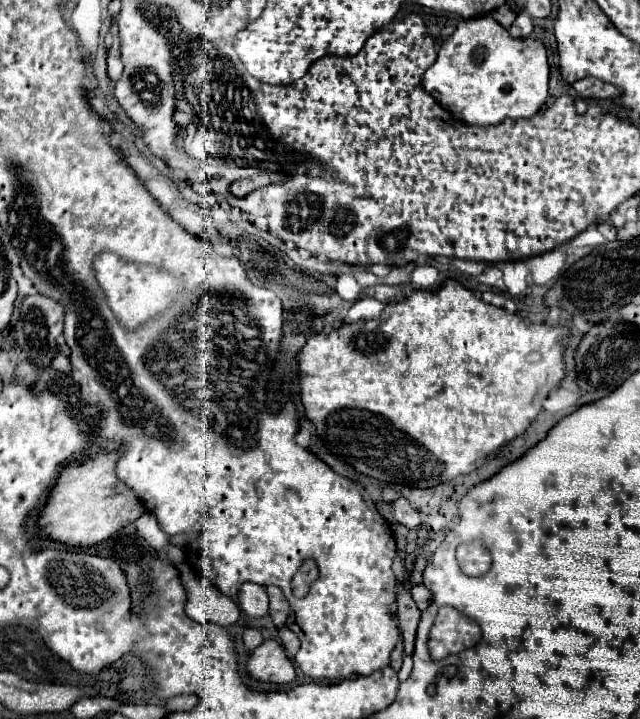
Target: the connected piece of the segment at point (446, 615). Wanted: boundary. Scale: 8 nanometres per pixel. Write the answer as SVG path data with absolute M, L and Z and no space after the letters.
M442 607L430 629L430 655L440 661L452 653L460 653L480 639L480 627L454 607Z

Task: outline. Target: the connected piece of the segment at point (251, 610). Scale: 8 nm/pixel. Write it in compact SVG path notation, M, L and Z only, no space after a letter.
M244 583L238 591L238 603L248 617L262 617L268 613L268 595L262 585Z

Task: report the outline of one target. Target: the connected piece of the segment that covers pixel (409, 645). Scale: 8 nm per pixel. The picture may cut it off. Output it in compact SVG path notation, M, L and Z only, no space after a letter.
M402 585L402 589L398 591L396 597L396 605L398 605L398 627L400 627L400 635L404 641L404 651L410 655L414 651L414 637L416 637L416 627L420 621L420 611L410 595L410 589Z

